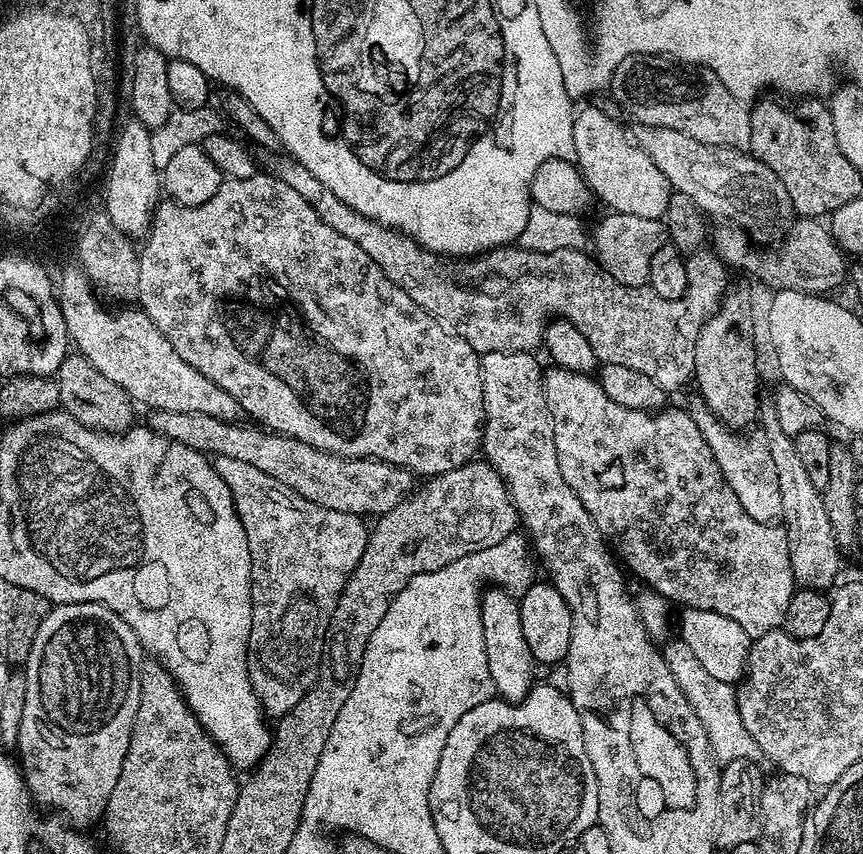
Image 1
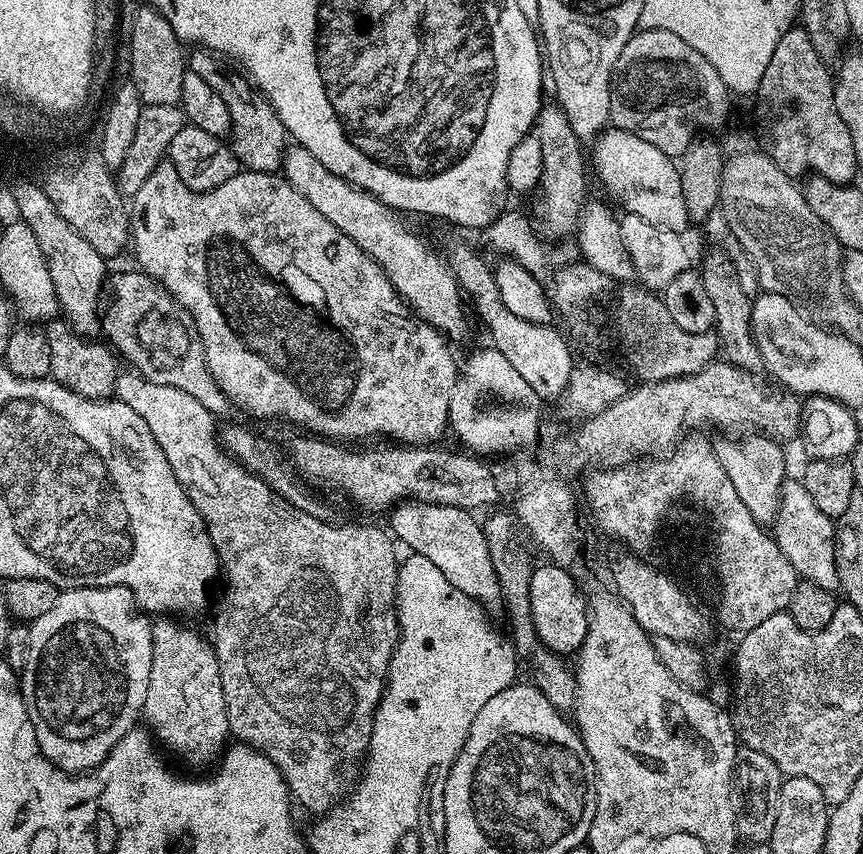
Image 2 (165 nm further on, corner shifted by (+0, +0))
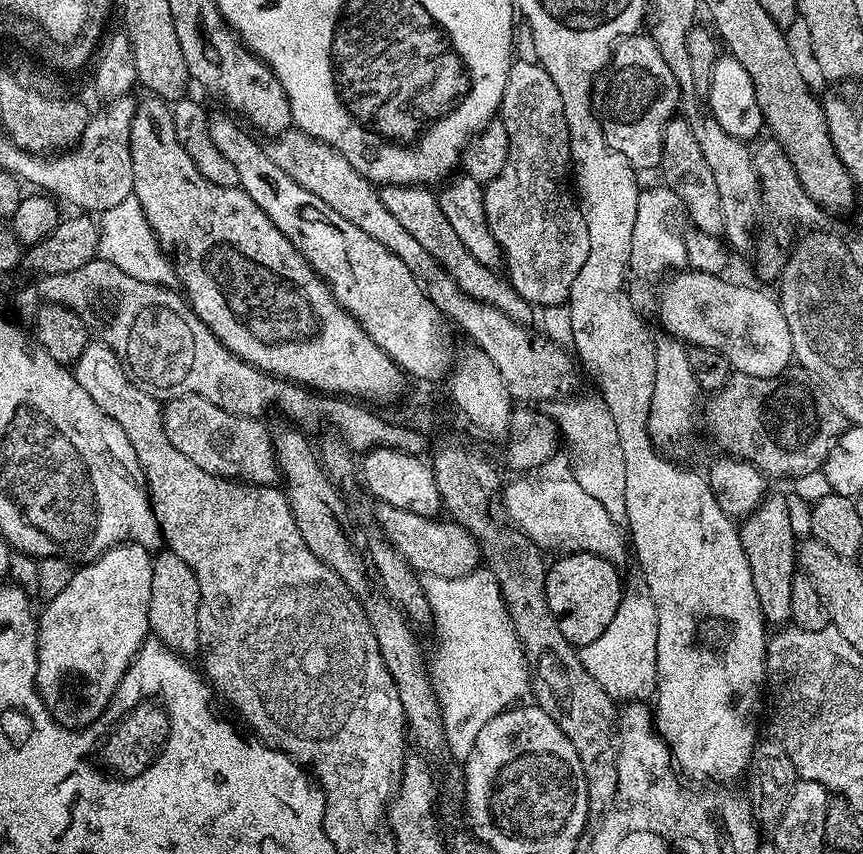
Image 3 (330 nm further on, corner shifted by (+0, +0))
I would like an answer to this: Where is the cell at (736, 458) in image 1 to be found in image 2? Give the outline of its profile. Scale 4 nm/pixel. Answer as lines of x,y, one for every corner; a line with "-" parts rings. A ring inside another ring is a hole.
785,479
780,488
774,539
782,554
786,554
790,566
794,566
800,580
814,582
814,586
830,593
835,593
839,589
840,578
836,569
836,525
833,517
818,510
799,479

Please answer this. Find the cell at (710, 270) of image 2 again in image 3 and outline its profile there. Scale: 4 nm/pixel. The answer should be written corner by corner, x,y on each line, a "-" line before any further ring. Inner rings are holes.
673,118
669,120
662,134
662,158
658,172
664,175
663,183
671,188
682,205
686,216
692,219
691,227
707,236
717,238
724,235
725,216
722,214
722,201
718,195
718,186
710,165
702,155
702,149
694,138
694,130
690,130
687,120

